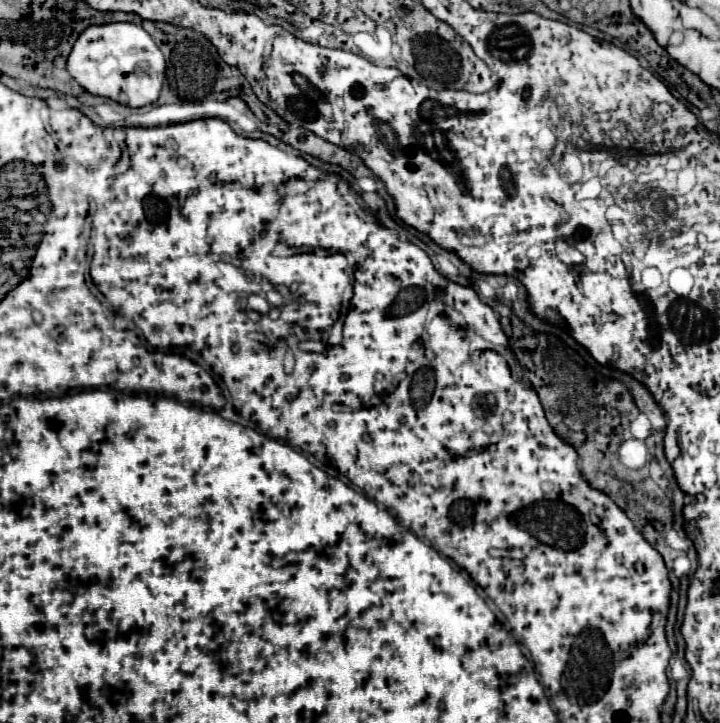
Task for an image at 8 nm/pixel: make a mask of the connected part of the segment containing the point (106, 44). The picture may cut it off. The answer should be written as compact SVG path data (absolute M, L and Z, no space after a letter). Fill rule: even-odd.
M113 22L81 32L67 58L67 70L87 92L139 108L157 102L165 78L165 58L141 26Z

